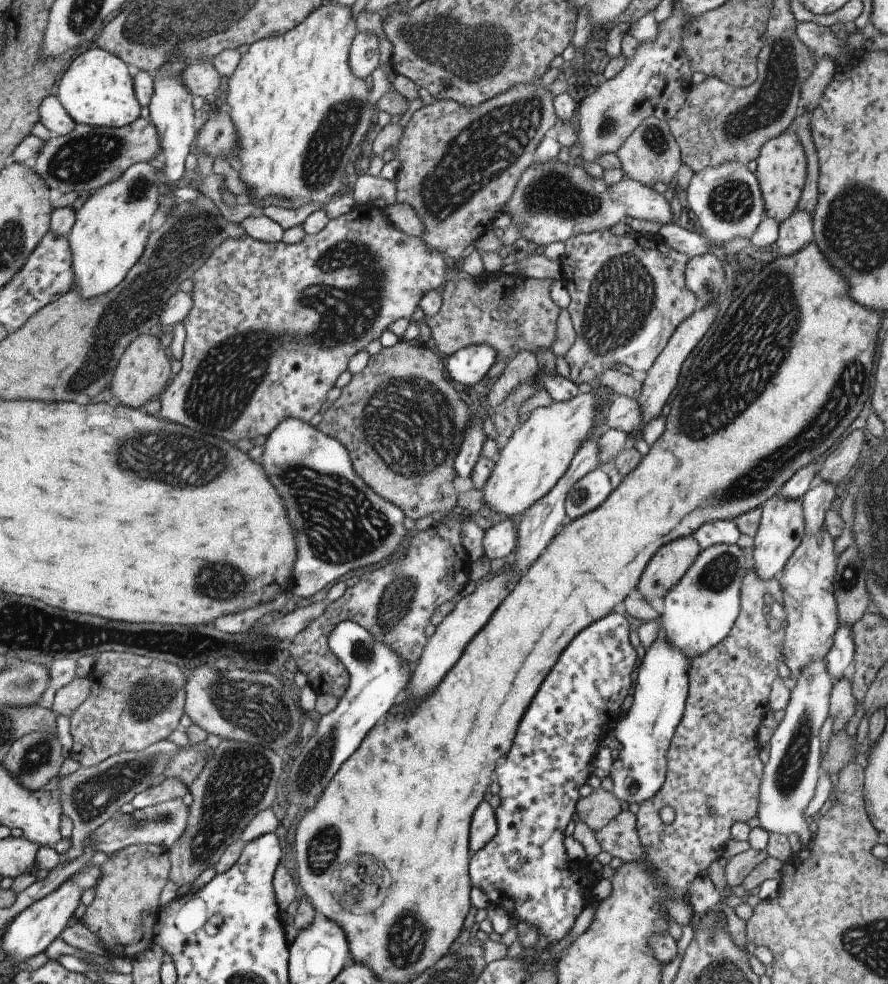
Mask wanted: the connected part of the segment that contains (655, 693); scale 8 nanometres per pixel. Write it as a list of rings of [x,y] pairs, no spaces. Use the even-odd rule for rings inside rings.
[[[659,626],[659,635],[637,668],[634,703],[613,732],[622,749],[612,762],[609,776],[614,786],[613,793],[621,801],[640,804],[652,799],[664,784],[666,753],[675,728],[682,720],[689,695],[690,666],[691,658],[685,657],[680,649],[675,649],[660,632]]]

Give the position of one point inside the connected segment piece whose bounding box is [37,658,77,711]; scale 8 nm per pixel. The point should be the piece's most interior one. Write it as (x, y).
(62, 671)

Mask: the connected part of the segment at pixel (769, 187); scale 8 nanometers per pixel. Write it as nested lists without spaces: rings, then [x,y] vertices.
[[[792,129],[786,130],[762,145],[756,162],[755,175],[765,204],[765,218],[784,222],[799,208],[799,200],[807,179],[807,158],[803,146]]]

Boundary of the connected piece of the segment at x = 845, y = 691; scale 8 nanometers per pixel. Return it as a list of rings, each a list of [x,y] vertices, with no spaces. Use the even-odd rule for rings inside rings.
[[[852,675],[839,678],[829,698],[829,716],[834,716],[834,728],[839,731],[844,724],[854,716],[856,710],[855,696],[853,695]]]

